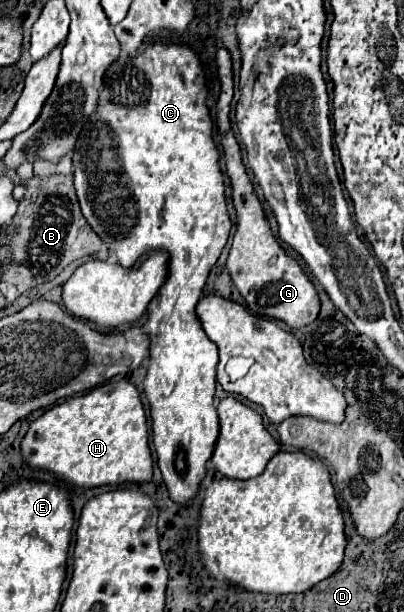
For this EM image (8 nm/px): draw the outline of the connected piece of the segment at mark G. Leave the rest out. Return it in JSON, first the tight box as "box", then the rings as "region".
{"box":[218,49,320,329],"region":[[[228,49],[218,51],[218,75],[222,83],[220,99],[218,99],[218,141],[224,145],[224,155],[226,155],[226,171],[232,181],[232,197],[234,197],[234,207],[238,213],[238,225],[230,249],[230,257],[226,263],[226,269],[230,271],[230,277],[236,285],[236,289],[242,293],[246,299],[250,311],[260,317],[274,317],[284,321],[288,327],[300,329],[308,323],[312,323],[318,317],[320,311],[320,297],[314,289],[314,283],[308,279],[304,269],[298,265],[298,261],[282,249],[282,245],[276,241],[272,235],[270,223],[264,215],[262,203],[258,195],[254,193],[254,187],[248,179],[246,167],[242,163],[240,155],[240,145],[234,137],[232,123],[230,123],[230,103],[234,97],[234,75],[232,75],[232,59]]]}

